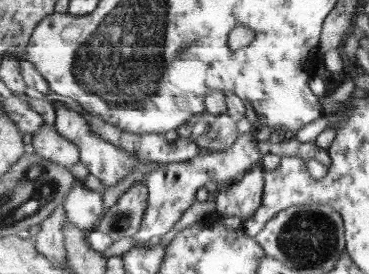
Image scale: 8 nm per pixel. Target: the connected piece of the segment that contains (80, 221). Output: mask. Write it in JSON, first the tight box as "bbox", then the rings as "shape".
{"bbox":[65,183,105,230],"shape":[[[75,183],[65,198],[68,219],[78,228],[96,230],[105,215],[104,196],[81,183]]]}

